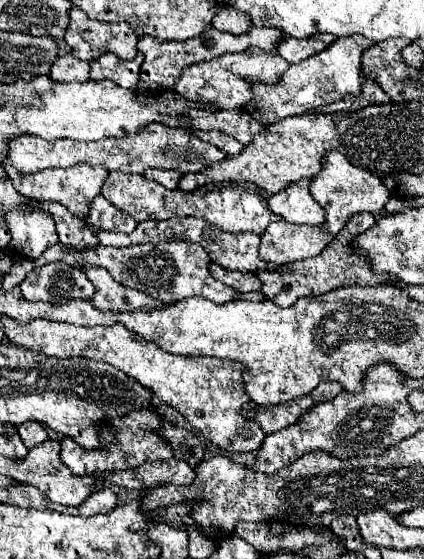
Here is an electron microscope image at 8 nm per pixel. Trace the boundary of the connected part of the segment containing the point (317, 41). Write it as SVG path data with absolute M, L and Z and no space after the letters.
M311 35L307 39L283 39L275 49L285 61L299 63L299 61L323 51L333 41L335 41L333 35Z

